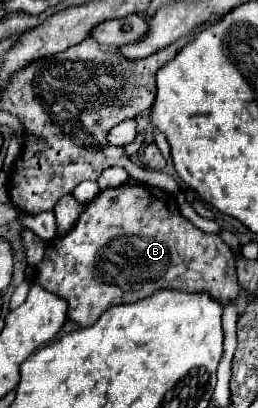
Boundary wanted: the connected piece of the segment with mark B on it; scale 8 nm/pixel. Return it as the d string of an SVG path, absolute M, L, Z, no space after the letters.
M121 185L99 191L99 195L81 213L75 227L65 237L55 237L45 249L43 261L35 267L35 279L49 293L69 303L69 319L79 327L91 327L103 311L119 303L131 303L153 295L161 289L207 291L219 301L233 301L241 293L235 271L235 255L219 235L209 235L187 221L167 191L151 185Z

